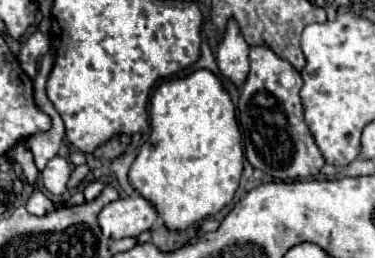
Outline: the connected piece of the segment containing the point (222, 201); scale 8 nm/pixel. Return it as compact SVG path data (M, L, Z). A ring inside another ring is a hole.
M201 68L189 76L165 80L155 88L151 134L129 170L129 182L155 206L167 228L183 230L217 214L233 200L243 172L243 156L231 96L221 78Z

